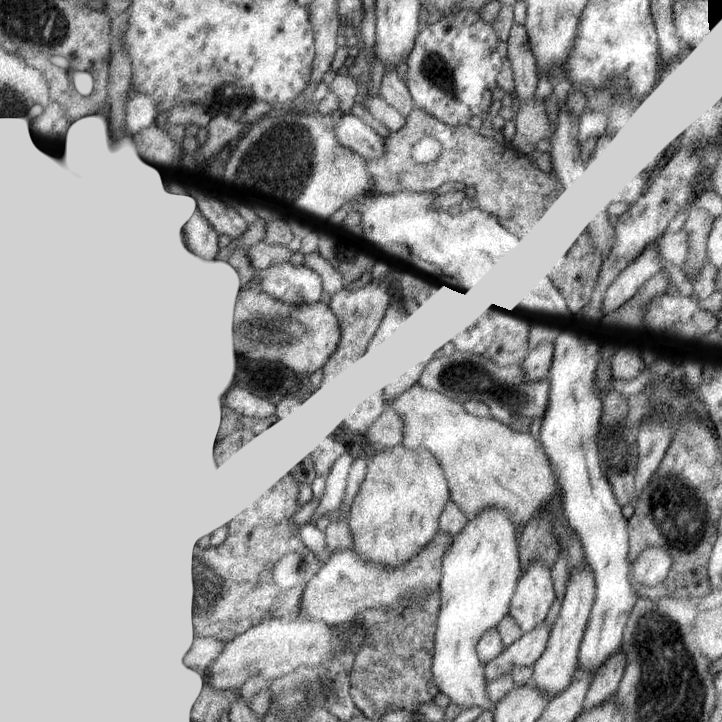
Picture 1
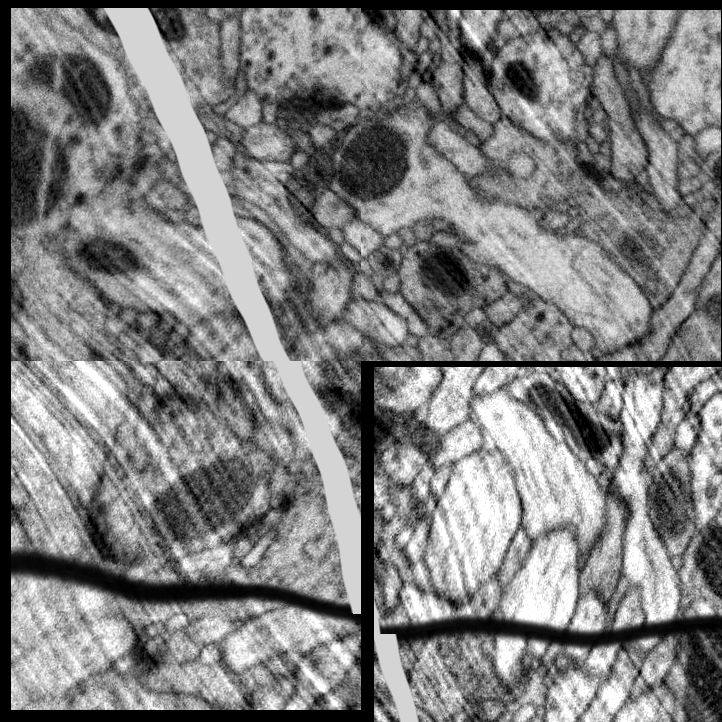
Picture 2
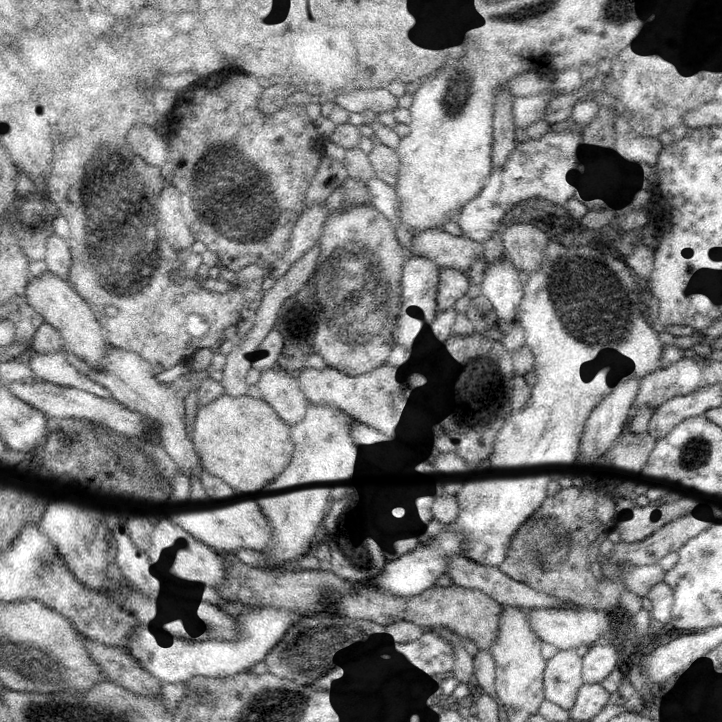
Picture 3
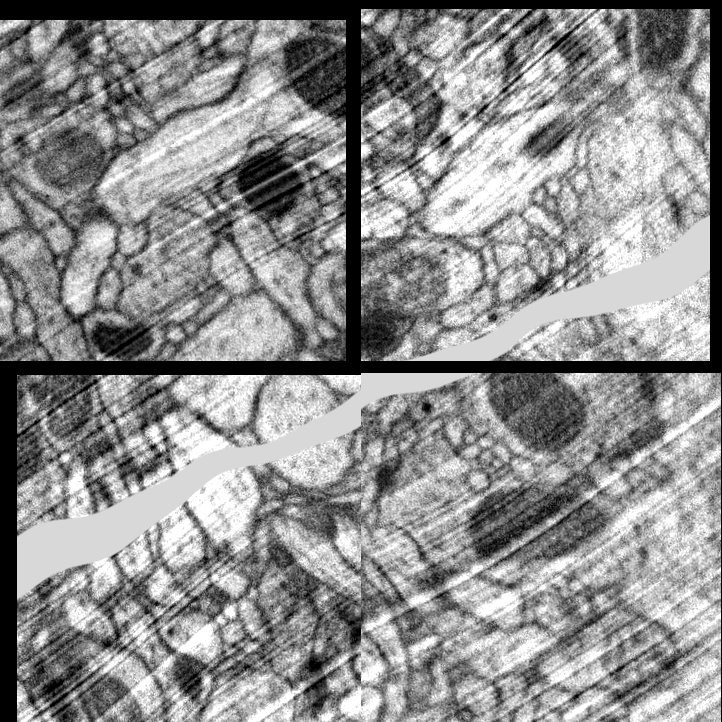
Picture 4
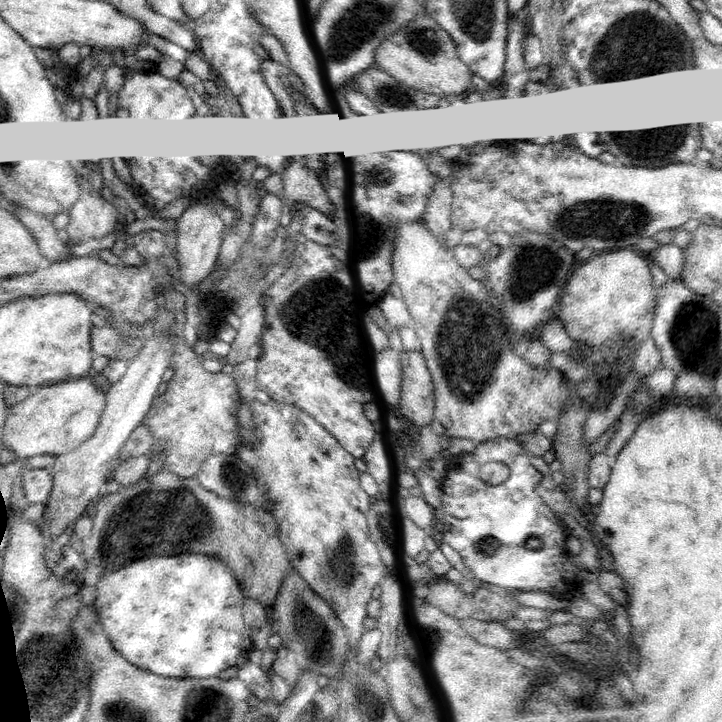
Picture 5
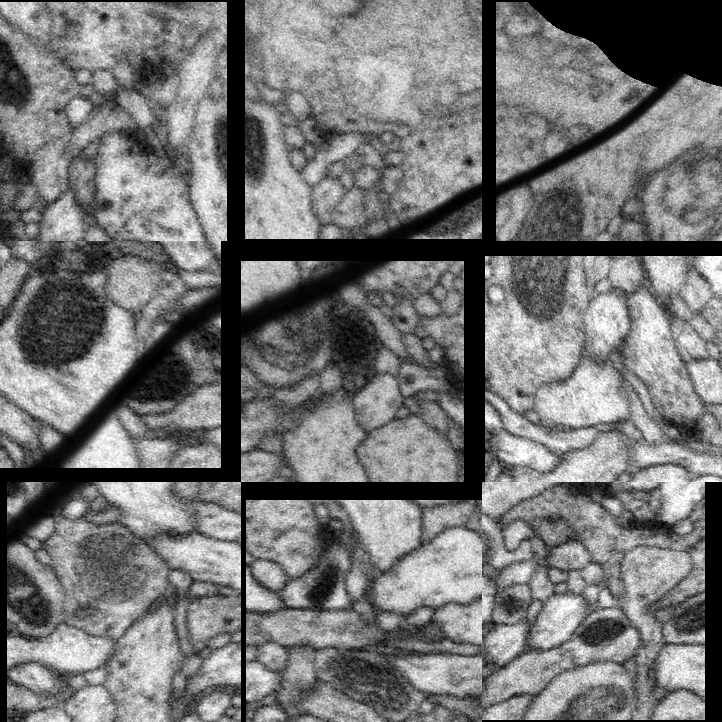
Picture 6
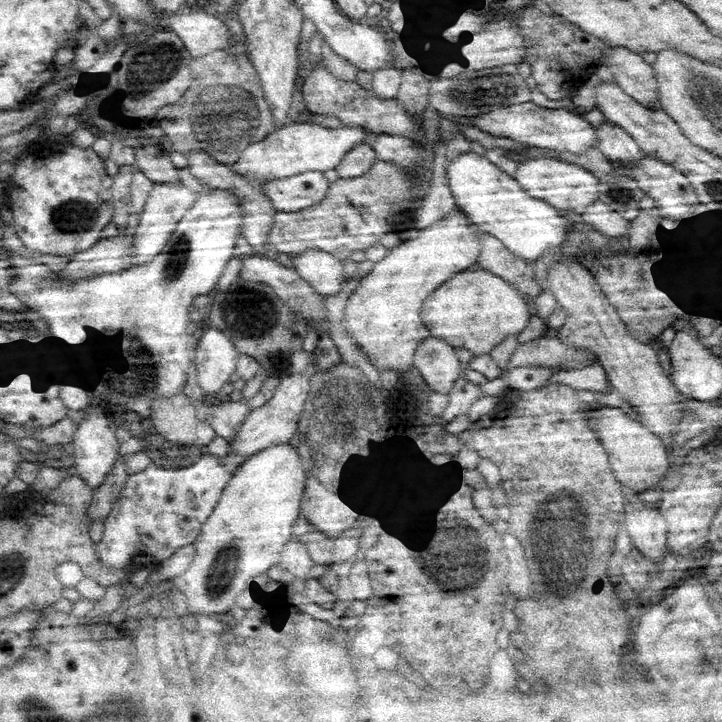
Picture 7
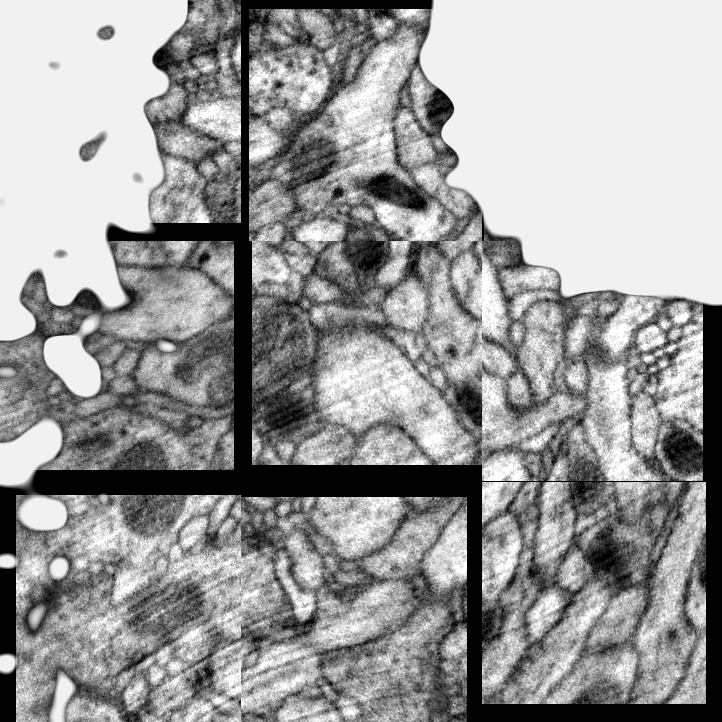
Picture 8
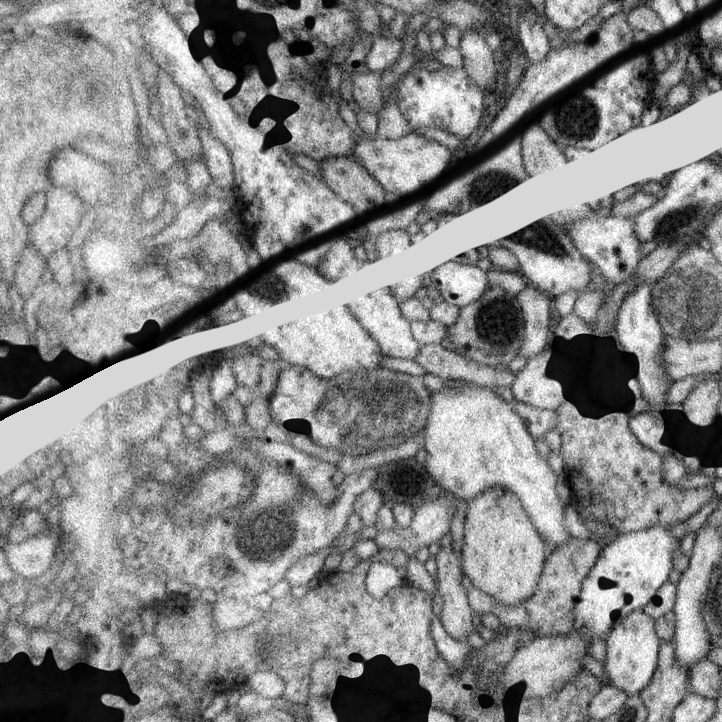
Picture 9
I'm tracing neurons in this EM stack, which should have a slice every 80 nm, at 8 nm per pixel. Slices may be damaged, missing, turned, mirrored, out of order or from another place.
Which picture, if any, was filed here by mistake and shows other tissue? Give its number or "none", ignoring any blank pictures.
5

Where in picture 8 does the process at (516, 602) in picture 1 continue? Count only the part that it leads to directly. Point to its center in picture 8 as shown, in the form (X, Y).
(494, 561)

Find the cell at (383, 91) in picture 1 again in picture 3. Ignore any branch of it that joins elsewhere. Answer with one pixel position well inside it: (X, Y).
(665, 420)

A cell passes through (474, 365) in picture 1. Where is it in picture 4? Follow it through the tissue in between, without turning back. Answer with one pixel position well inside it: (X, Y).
(110, 339)

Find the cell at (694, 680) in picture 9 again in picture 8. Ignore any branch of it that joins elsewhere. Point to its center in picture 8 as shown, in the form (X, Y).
(575, 572)

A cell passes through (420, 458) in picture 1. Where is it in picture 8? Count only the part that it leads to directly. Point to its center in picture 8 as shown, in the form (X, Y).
(359, 510)

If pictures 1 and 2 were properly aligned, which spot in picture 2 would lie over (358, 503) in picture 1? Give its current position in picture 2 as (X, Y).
(434, 521)

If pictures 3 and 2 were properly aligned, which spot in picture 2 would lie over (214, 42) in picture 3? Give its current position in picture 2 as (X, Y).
(61, 508)

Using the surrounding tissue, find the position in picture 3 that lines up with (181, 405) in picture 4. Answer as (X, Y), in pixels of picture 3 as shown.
(285, 536)

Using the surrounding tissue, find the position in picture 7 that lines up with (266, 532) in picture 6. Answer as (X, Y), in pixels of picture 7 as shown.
(340, 206)

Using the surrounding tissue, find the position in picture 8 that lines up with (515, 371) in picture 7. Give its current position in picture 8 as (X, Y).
(289, 549)

